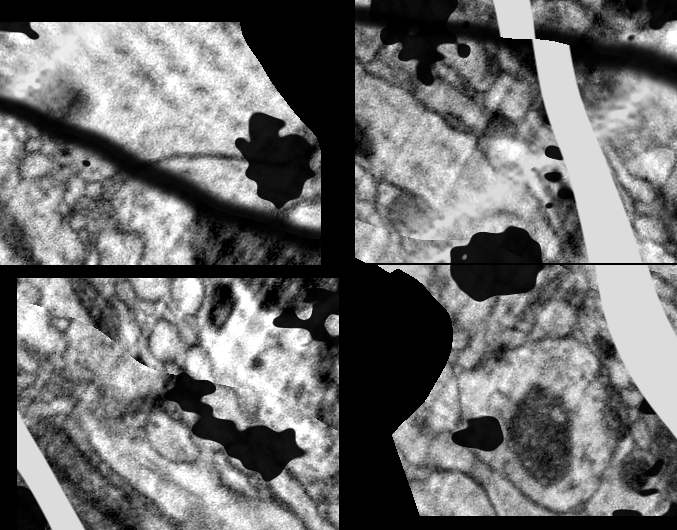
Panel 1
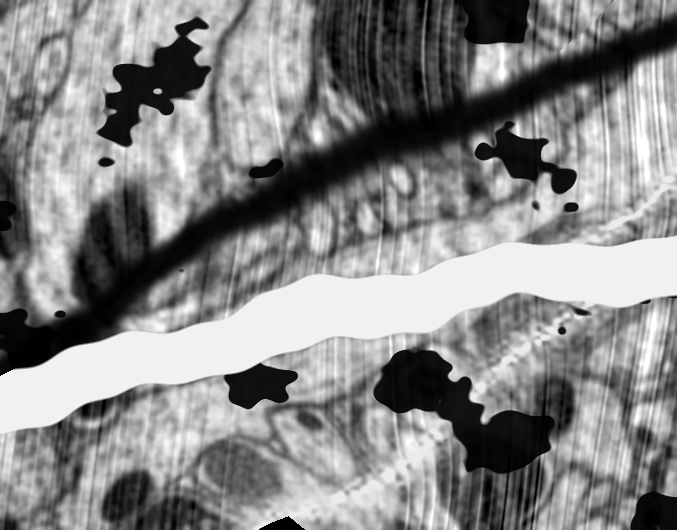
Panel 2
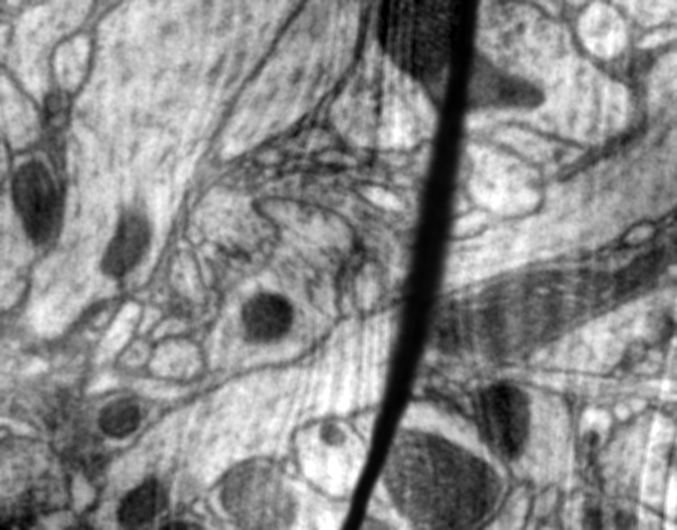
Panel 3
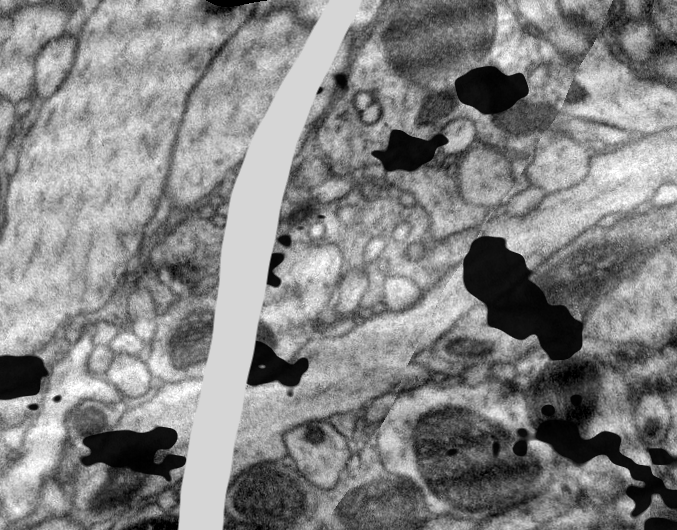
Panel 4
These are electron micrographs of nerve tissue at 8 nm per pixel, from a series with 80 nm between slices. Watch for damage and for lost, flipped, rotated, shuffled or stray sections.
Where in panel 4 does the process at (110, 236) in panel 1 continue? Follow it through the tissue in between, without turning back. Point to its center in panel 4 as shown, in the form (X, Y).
(441, 195)

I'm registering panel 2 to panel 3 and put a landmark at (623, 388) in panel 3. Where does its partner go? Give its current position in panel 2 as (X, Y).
(669, 387)

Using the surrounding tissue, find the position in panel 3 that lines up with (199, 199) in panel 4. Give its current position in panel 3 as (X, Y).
(228, 168)

